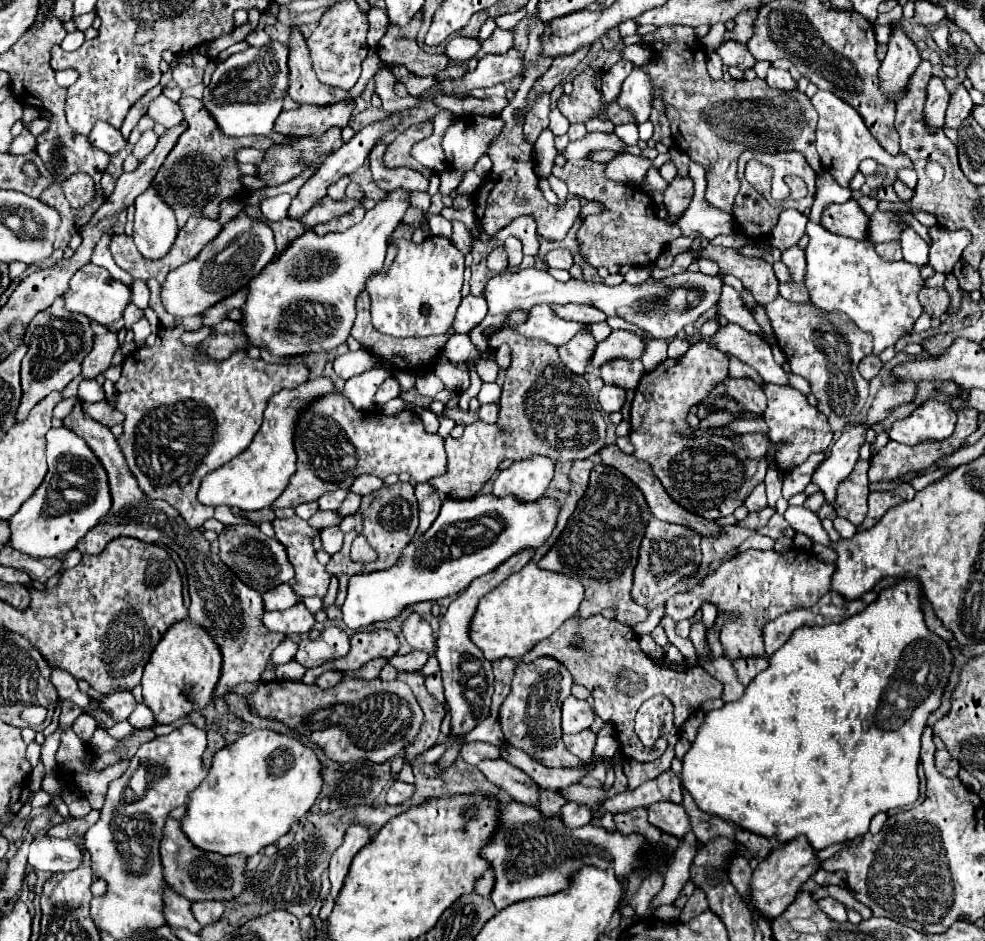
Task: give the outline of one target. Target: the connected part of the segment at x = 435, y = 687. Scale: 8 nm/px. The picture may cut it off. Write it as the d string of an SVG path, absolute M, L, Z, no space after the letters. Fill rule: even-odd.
M436 673L426 677L425 686L428 692L438 700L438 702L444 704L445 695L444 695L444 686L442 681L441 673Z

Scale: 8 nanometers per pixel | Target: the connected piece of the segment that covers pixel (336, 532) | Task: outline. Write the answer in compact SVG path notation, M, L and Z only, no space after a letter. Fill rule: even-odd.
M326 528L320 532L320 540L322 540L322 550L328 552L330 556L336 554L342 548L342 532L340 528Z

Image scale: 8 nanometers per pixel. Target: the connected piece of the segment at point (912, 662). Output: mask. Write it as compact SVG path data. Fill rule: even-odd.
M902 580L902 582L894 584L892 588L884 590L884 592L878 596L878 600L872 602L864 612L860 612L860 614L848 618L848 620L842 622L842 624L830 624L830 626L824 626L824 628L798 628L798 630L792 634L792 638L790 638L776 654L770 656L768 662L770 662L770 666L768 666L764 672L760 672L760 674L746 686L744 696L742 696L740 700L728 702L728 704L724 704L722 708L710 710L710 712L706 714L706 718L704 718L702 726L698 728L698 734L696 734L696 738L694 738L694 742L692 742L692 746L690 746L690 750L688 750L688 752L684 754L684 758L682 758L682 776L680 776L682 788L692 796L692 800L696 802L696 806L698 806L702 812L712 814L712 816L718 816L718 818L722 818L722 820L726 820L726 822L730 822L730 824L742 828L742 830L754 832L754 834L758 834L758 836L774 838L774 840L778 840L778 842L782 842L782 844L786 844L788 840L794 840L794 838L798 838L798 836L806 836L806 838L808 838L808 844L810 844L814 850L822 850L822 848L826 848L826 846L832 846L832 844L838 844L838 842L844 842L844 840L854 840L854 838L858 838L858 836L864 836L864 834L868 832L868 826L870 826L872 816L876 816L878 812L890 812L890 810L894 810L894 808L902 808L902 806L908 806L908 804L912 804L912 802L918 800L918 774L916 774L916 770L918 770L918 760L920 760L920 736L922 736L922 732L924 732L924 728L926 728L926 720L928 720L930 712L936 710L936 708L940 706L940 696L942 696L942 692L944 692L944 686L946 686L946 682L948 682L948 672L950 672L950 668L952 668L952 654L950 654L948 644L946 644L944 640L940 640L936 634L932 634L932 632L926 628L926 624L924 624L922 610L920 610L920 584L918 584L918 580ZM896 684L898 684L900 688L896 690L896 700L894 700L894 696L890 696L888 692L890 692L892 686L896 686Z

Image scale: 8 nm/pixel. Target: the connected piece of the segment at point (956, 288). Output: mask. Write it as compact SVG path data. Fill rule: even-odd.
M952 273L946 274L946 279L943 287L949 293L951 298L951 303L947 313L949 316L953 316L957 311L957 307L960 306L962 299L961 288L954 274Z

